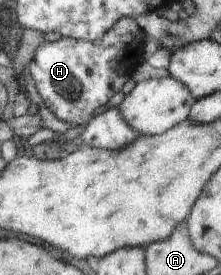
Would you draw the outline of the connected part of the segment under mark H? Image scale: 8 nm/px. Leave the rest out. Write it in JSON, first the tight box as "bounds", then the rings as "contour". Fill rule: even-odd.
{"bounds":[28,17,145,127],"contour":[[[122,17],[97,41],[61,37],[41,43],[28,61],[38,94],[44,106],[73,127],[87,125],[96,108],[104,106],[122,90],[135,68],[144,61],[145,32],[132,17]]]}

